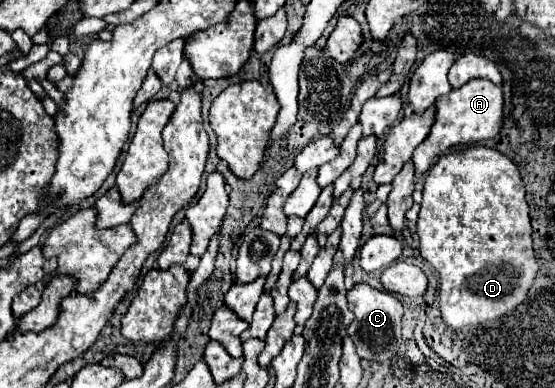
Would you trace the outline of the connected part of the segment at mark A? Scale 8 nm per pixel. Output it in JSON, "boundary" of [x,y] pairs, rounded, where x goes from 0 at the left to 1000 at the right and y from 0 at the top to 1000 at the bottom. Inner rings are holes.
{"boundary":[[[850,204],[843,209],[843,219],[832,219],[829,229],[814,229],[807,245],[786,255],[786,312],[778,322],[778,338],[764,358],[764,369],[757,369],[757,379],[746,384],[742,415],[750,451],[768,446],[807,379],[825,369],[858,369],[868,358],[886,358],[890,348],[897,348],[901,327],[905,327],[901,219],[890,219],[872,204]]]}

